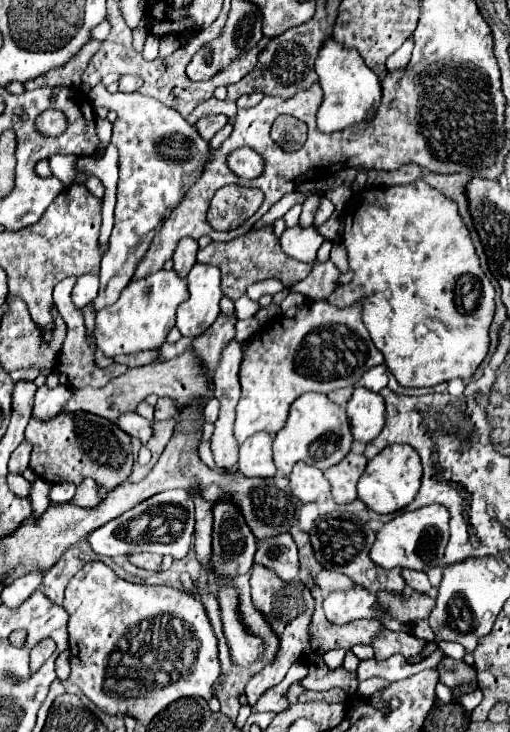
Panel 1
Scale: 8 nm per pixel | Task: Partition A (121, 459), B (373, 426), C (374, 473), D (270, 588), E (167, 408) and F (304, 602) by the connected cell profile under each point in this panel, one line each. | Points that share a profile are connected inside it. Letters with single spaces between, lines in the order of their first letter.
A
B
C
D F
E

